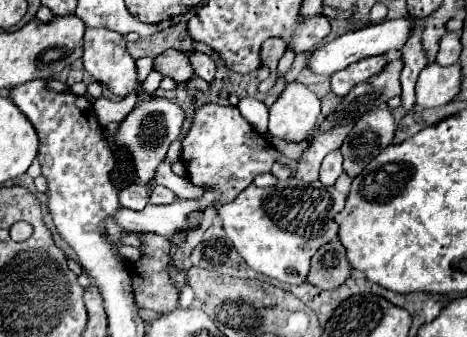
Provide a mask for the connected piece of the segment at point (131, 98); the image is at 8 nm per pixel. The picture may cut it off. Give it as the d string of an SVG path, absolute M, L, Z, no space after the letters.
M132 92L120 102L102 97L96 100L92 106L99 124L106 127L111 122L122 121L135 106L136 101L137 94Z

